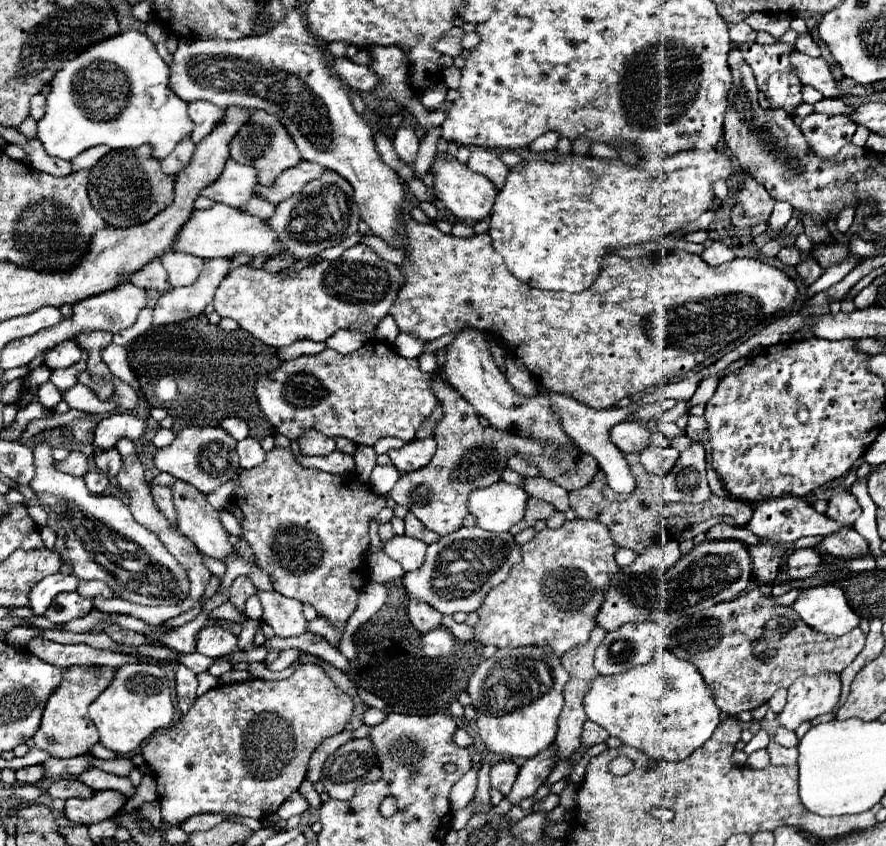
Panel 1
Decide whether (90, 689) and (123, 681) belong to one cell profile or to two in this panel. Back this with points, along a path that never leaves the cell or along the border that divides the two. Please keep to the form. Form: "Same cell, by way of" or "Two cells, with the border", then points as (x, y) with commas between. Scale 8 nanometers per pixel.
Two cells, with the border (99, 742), (99, 730), (91, 721), (88, 708), (111, 684), (116, 669)

